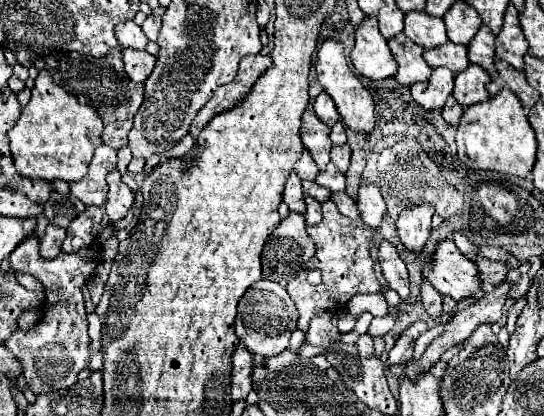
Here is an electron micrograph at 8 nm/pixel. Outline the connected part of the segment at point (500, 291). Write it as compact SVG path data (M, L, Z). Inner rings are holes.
M498 286L496 290L492 290L488 296L484 296L482 300L466 306L466 308L460 308L450 324L446 326L444 334L438 336L424 352L424 356L416 362L416 364L410 364L406 368L406 376L408 378L416 378L418 372L426 372L434 362L440 360L442 352L460 344L464 338L468 338L478 324L482 322L498 322L502 318L502 308L504 308L504 302L506 302L506 296L508 296L508 286Z

